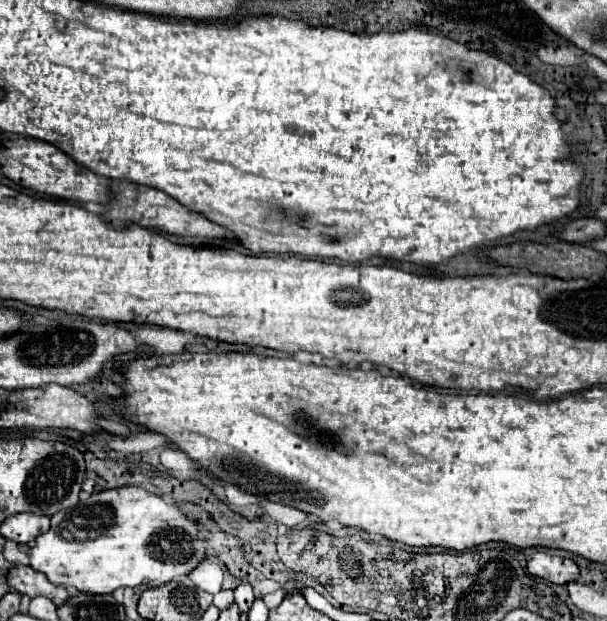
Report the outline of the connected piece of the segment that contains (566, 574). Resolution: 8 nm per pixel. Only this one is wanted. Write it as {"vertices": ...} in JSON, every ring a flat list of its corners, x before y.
{"vertices":[[547,552,533,554,533,558,527,564,527,570,531,576,539,576,553,584,567,584,579,578,579,566,573,560]]}

